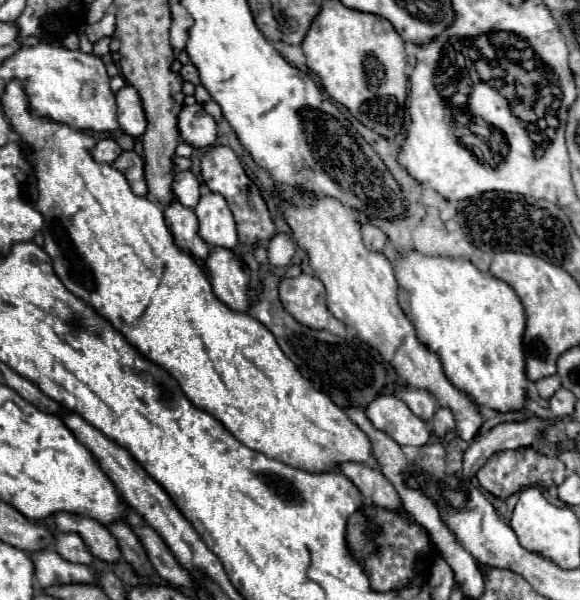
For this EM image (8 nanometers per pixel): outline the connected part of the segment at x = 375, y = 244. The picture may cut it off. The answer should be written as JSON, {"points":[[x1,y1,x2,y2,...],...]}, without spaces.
{"points":[[362,223,362,239,364,239,364,245,376,253,382,253,382,249,388,241,386,235,378,227,374,227,372,223]]}

